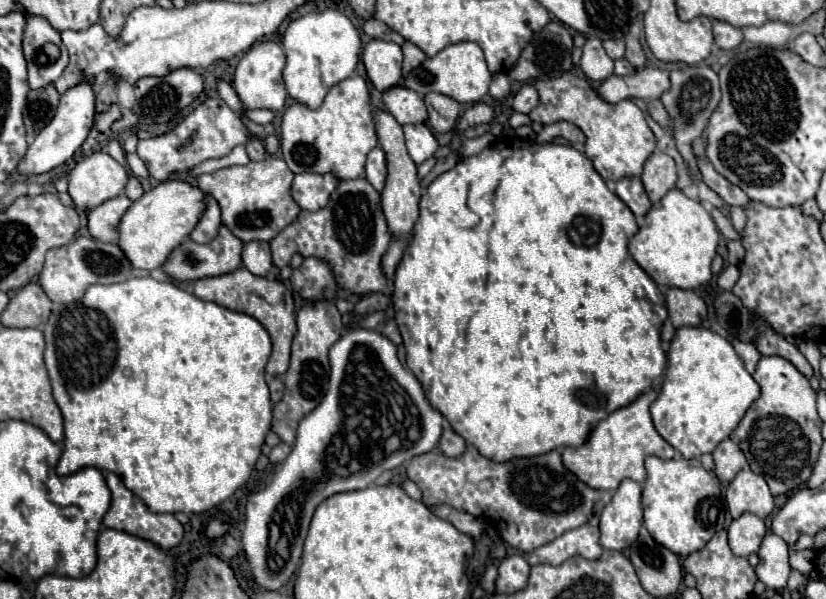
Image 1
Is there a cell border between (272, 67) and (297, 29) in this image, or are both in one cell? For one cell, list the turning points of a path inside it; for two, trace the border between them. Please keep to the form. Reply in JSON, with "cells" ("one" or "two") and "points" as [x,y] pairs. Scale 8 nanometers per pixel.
{"cells":"two","points":[[279,41],[283,46],[286,55],[286,65],[284,66],[282,72],[282,78],[287,90],[287,97],[289,100]]}

